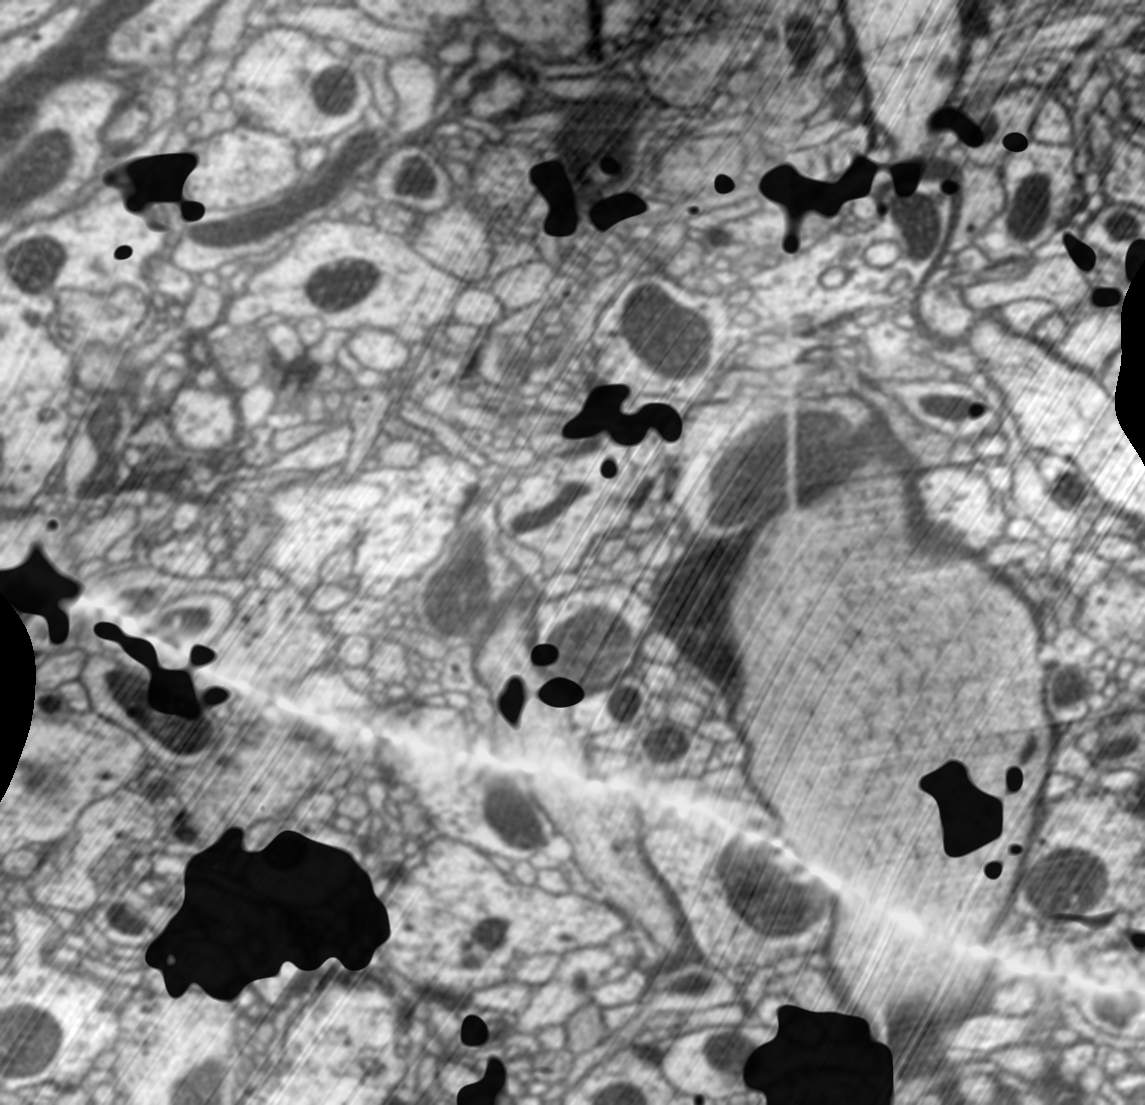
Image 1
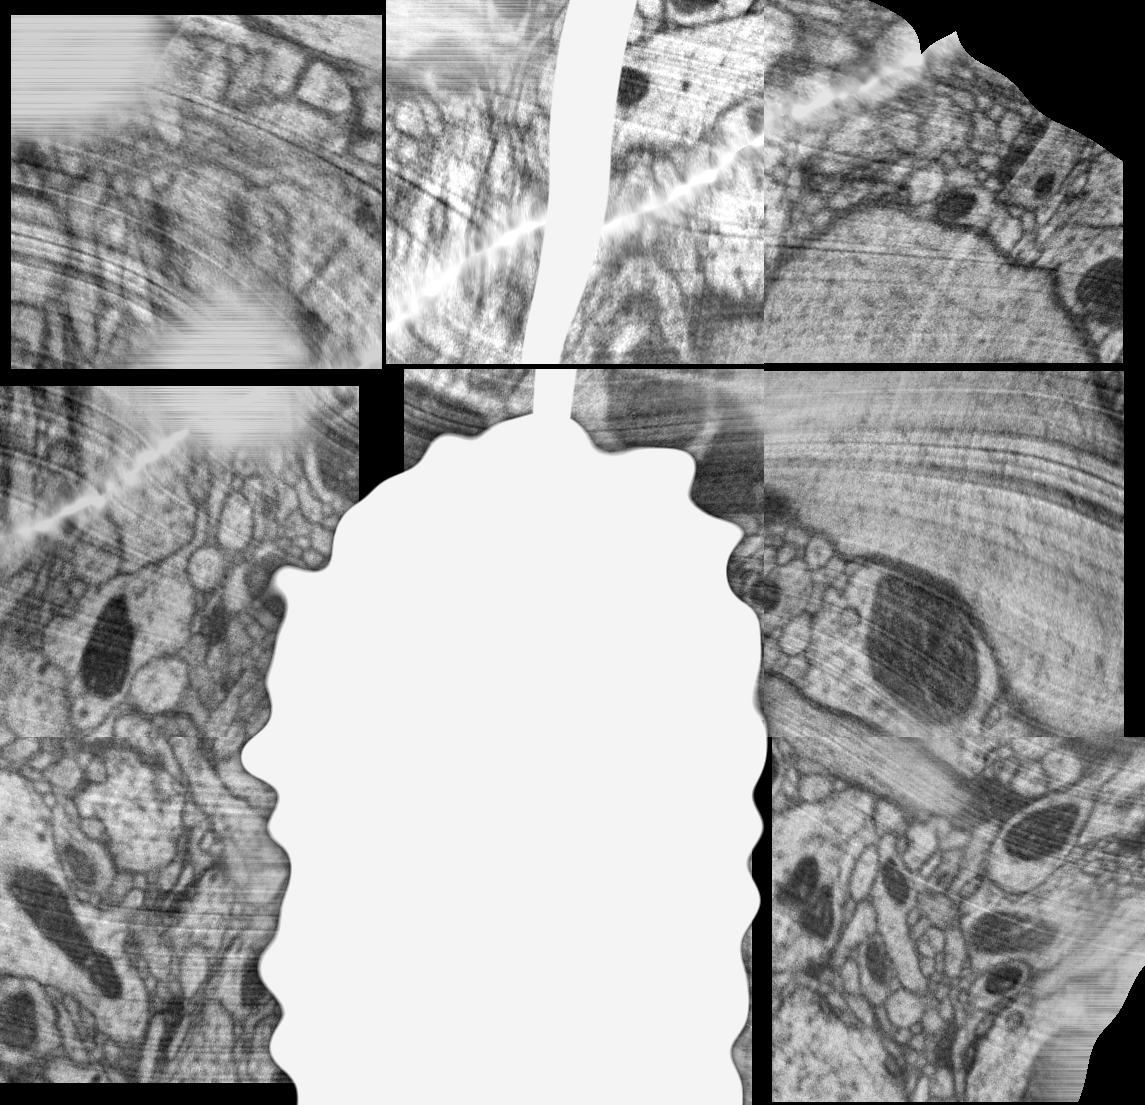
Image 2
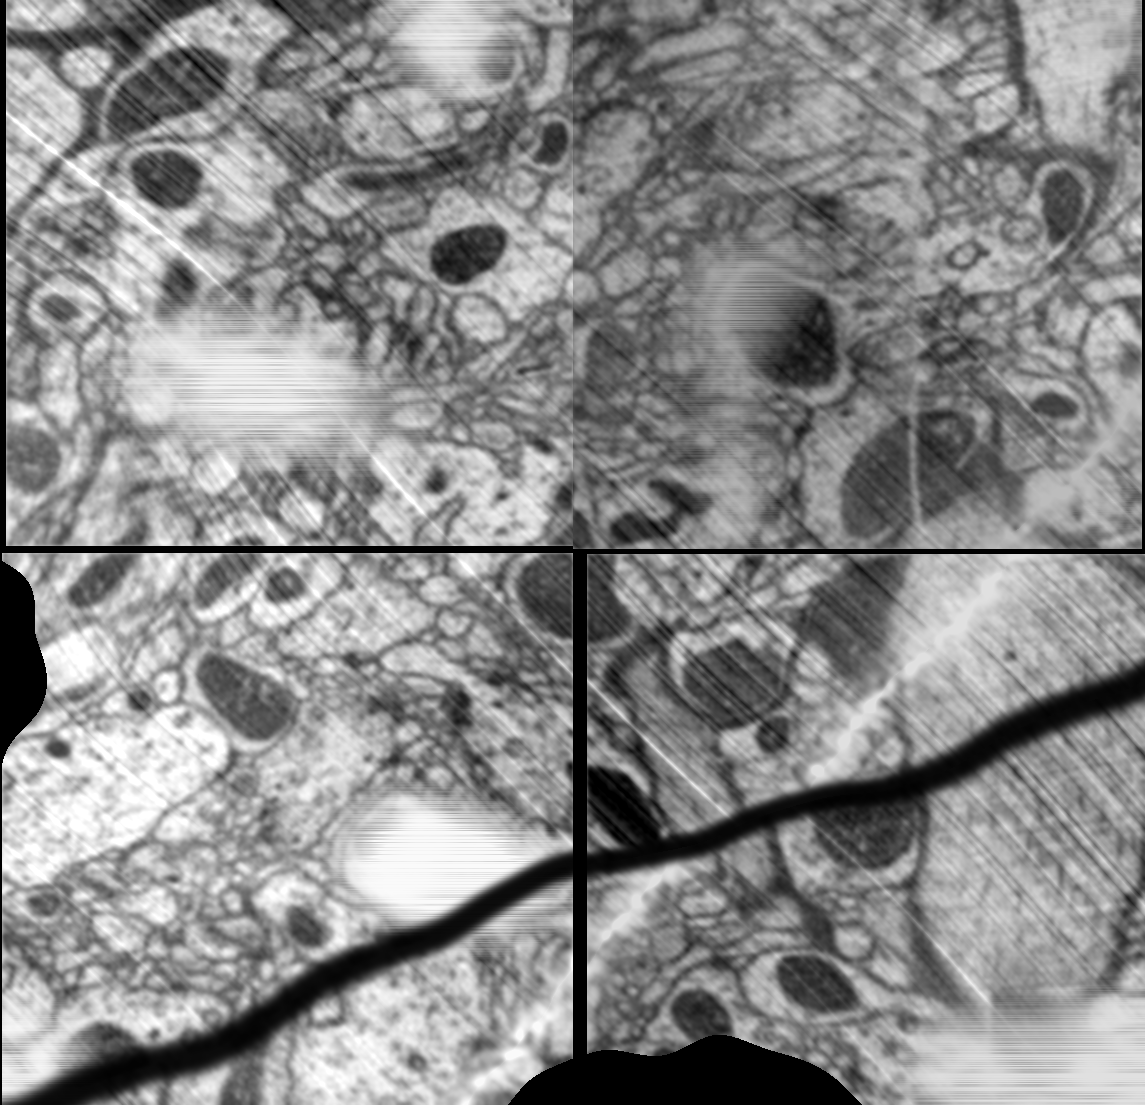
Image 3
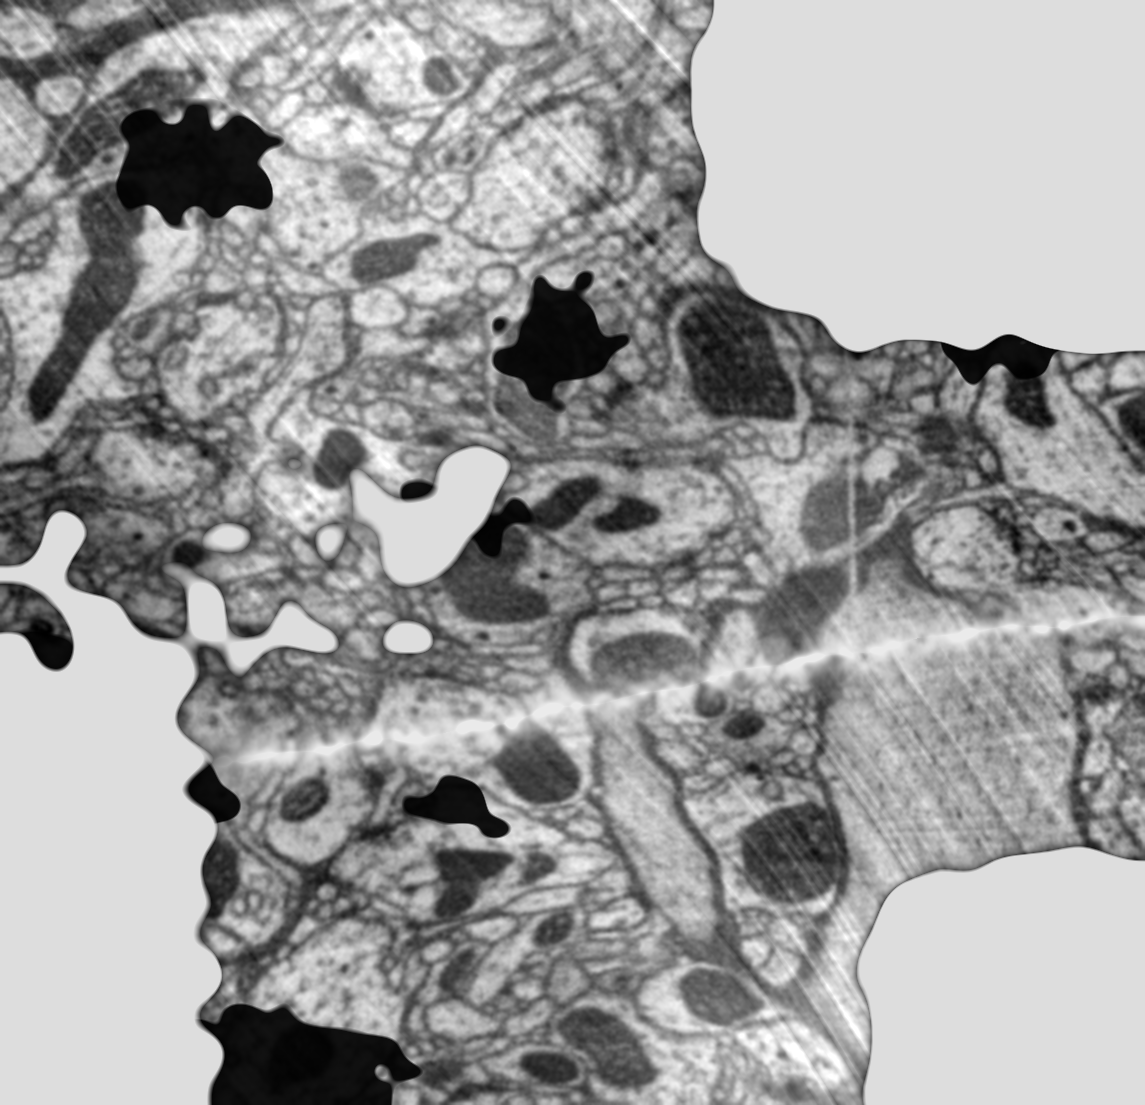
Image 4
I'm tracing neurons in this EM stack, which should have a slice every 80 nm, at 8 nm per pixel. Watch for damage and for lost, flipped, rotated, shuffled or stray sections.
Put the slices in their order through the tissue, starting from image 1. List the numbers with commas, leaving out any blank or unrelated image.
1, 3, 2, 4

